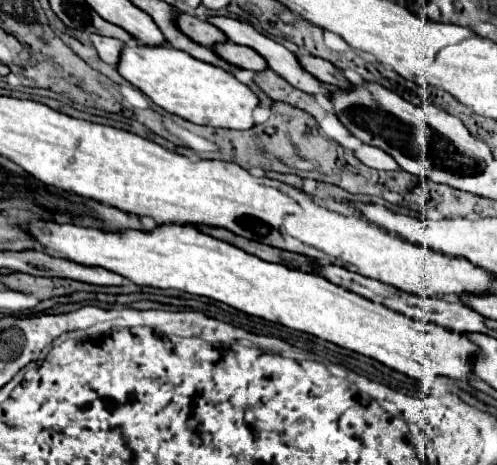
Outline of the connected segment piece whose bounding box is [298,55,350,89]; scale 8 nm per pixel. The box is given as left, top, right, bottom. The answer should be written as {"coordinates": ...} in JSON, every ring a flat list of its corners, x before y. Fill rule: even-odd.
{"coordinates":[[298,55,298,63,302,65,304,71,308,71,310,75,314,75,318,81,332,85,332,87,350,87,350,83,336,71,336,67,330,61,324,61,320,57,312,57,312,55]]}

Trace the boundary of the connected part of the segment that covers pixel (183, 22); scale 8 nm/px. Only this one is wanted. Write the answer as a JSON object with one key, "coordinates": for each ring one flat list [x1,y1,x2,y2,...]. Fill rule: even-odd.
{"coordinates":[[178,13,174,19,176,19,176,27,188,39,192,39,192,41,204,45,204,47,212,47,214,43,226,41,226,35,218,27,214,27,212,23,208,23,208,21,202,21,202,19,186,15,186,13]]}

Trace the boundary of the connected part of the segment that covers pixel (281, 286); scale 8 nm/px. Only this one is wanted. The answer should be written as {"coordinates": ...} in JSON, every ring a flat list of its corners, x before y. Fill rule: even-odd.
{"coordinates":[[34,221,30,223,28,233,36,241,44,243,46,249,52,249,80,265,104,267,134,281,136,285,180,289,192,295,210,297,246,315,310,333,318,339,336,343,338,347,376,359,382,365,418,381,426,381,430,375,466,381,472,377,472,361,480,357,480,347,460,333,446,331,444,327,428,321,410,319,334,285,320,275,262,261,256,255,198,231,196,227,162,225,152,231,104,233,74,225]]}

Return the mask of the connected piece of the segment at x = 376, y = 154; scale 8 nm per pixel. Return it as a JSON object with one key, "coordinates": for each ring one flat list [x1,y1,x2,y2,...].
{"coordinates":[[362,145,360,149,354,151,356,159,362,161,366,167,372,167,372,169,384,169,384,171,394,171,398,169,398,163,384,151,378,151,376,147,368,147,368,145]]}

